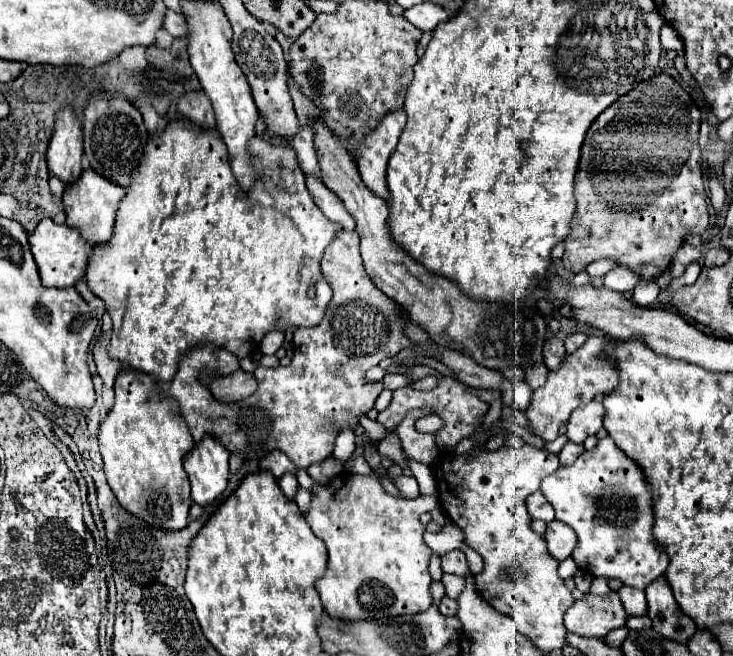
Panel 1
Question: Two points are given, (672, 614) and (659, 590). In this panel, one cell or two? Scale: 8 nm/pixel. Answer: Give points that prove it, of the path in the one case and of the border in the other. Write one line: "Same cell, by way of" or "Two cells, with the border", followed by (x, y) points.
Same cell, by way of (671, 608)

